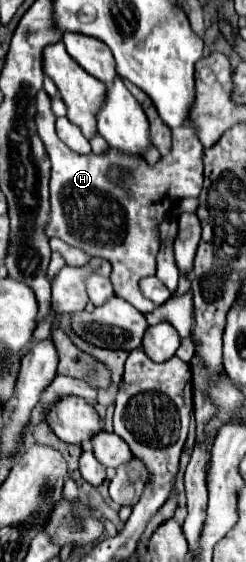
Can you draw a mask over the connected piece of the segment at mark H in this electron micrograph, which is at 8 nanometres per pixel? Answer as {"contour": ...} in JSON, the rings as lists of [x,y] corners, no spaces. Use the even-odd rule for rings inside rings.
{"contour":[[[46,91],[38,93],[36,127],[46,145],[52,161],[50,175],[50,223],[48,237],[58,237],[64,243],[88,253],[90,257],[102,257],[110,261],[110,281],[116,297],[134,305],[140,313],[150,313],[156,305],[148,301],[138,287],[142,277],[156,273],[158,253],[158,223],[164,215],[184,197],[198,197],[202,189],[202,153],[194,127],[182,125],[172,129],[172,151],[150,167],[140,157],[128,157],[110,149],[104,155],[78,155],[68,149],[56,135],[56,115],[50,107]],[[120,165],[126,175],[120,181],[108,179],[108,169]]]}

